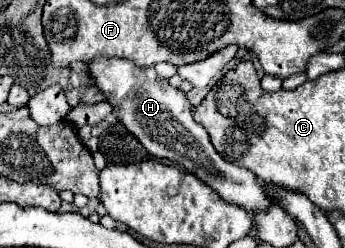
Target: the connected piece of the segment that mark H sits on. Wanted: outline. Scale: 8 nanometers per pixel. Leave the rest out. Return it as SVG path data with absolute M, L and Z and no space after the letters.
M97 57L89 63L89 71L93 85L97 85L107 95L107 101L113 103L117 119L151 155L183 165L231 205L239 205L251 213L265 213L271 207L271 199L265 195L261 183L255 181L255 175L219 157L209 141L209 133L193 119L193 107L185 99L185 93L171 87L165 79L159 79L153 67L137 67L125 59Z

